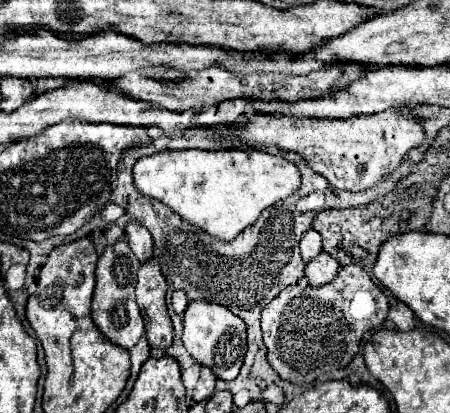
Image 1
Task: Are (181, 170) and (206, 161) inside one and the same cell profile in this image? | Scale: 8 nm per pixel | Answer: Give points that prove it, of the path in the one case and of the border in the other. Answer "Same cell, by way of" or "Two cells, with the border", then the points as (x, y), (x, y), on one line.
Same cell, by way of (194, 167)

